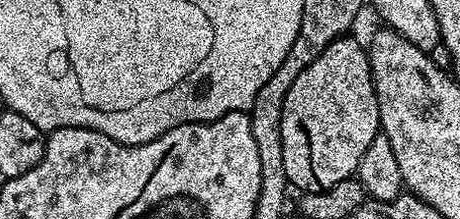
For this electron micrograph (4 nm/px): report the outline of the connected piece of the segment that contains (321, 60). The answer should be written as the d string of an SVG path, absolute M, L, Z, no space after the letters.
M341 37L330 41L330 45L326 45L326 49L322 49L322 53L318 53L318 57L314 57L314 61L310 61L310 65L306 65L306 69L302 69L302 73L298 73L298 78L295 79L294 85L290 85L290 93L286 93L286 101L282 105L282 165L286 169L286 177L289 184L295 190L297 187L297 192L325 191L330 189L330 185L338 185L338 181L346 181L353 178L358 169L358 161L362 161L362 153L366 153L366 149L370 146L370 141L374 141L374 137L381 134L378 97L374 89L368 53L363 42L359 43L358 40L352 38Z

